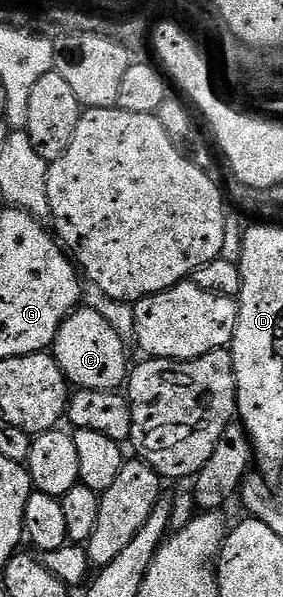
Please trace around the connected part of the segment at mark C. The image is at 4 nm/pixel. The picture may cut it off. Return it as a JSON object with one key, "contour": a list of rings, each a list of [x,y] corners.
{"contour":[[[79,307],[64,319],[52,346],[52,356],[75,390],[118,391],[125,386],[132,368],[132,361],[126,358],[126,345],[104,315]]]}

